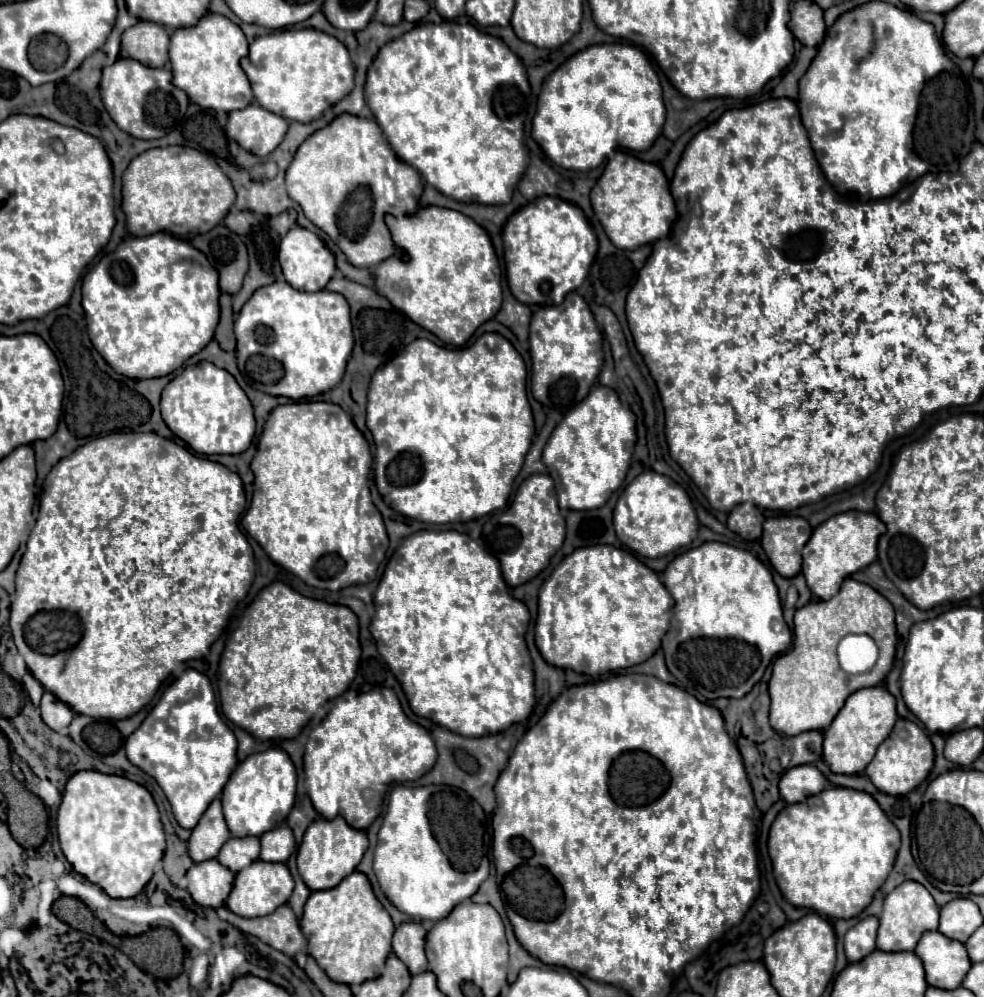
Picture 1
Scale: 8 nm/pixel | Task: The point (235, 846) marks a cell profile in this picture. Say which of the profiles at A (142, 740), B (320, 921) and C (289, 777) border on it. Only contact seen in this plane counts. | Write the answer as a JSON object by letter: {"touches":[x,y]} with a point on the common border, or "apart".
{"A":"apart","B":"apart","C":{"touches":[244,837]}}

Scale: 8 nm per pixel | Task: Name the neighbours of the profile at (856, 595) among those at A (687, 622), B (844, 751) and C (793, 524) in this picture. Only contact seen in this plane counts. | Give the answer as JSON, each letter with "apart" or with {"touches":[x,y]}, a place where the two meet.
{"A":{"touches":[786,650]},"B":{"touches":[847,698]},"C":"apart"}

